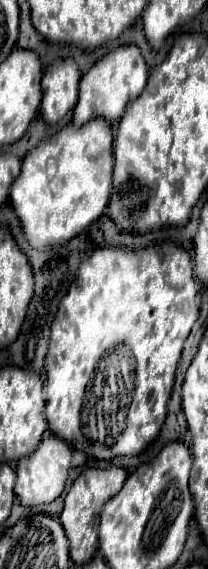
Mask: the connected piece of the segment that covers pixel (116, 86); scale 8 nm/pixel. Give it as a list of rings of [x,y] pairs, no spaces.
[[[125,44],[119,46],[111,52],[107,52],[101,60],[97,60],[83,76],[79,82],[79,100],[75,104],[75,114],[73,114],[73,124],[81,126],[97,116],[103,116],[109,122],[115,122],[123,116],[125,106],[135,100],[143,86],[147,84],[147,76],[149,76],[149,68],[141,56],[139,46],[135,44]]]

